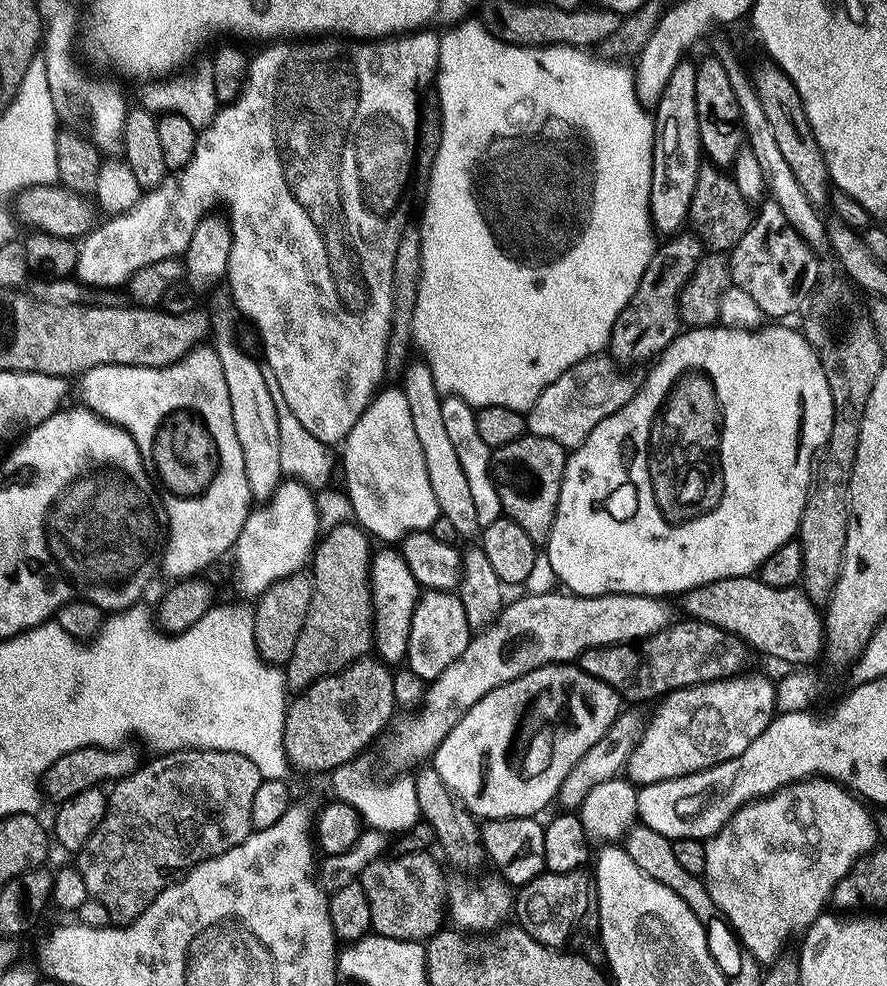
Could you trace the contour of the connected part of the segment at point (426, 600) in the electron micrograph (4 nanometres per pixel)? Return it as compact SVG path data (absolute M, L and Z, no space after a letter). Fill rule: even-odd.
M431 590L421 591L416 609L413 612L413 620L410 622L409 646L406 657L406 667L414 674L421 677L425 682L438 679L442 670L450 666L466 650L470 639L470 629L466 622L466 610L462 610L462 602L455 591L434 592Z

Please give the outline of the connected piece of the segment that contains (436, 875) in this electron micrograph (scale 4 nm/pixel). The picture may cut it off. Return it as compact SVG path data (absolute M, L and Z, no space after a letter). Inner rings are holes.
M431 851L393 855L392 860L378 859L362 870L358 883L370 901L370 922L375 935L424 942L441 931L440 915L443 917L446 912L446 879L440 869L441 861L432 855Z

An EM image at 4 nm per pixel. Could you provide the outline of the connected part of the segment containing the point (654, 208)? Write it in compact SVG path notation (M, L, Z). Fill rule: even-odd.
M685 58L666 81L662 98L654 105L654 150L652 151L652 181L648 213L651 227L657 233L676 234L688 224L690 198L694 198L694 186L702 167L702 149L698 134L698 109L694 106L694 78L696 64Z

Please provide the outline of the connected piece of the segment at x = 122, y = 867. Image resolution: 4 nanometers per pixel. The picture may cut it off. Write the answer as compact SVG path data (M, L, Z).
M184 748L181 752L165 752L151 758L149 764L141 763L129 776L111 785L106 814L74 860L75 868L86 881L89 897L106 906L109 921L116 926L138 919L146 906L177 877L195 864L226 854L226 850L241 844L254 830L250 809L262 777L250 758L230 750L205 748Z

